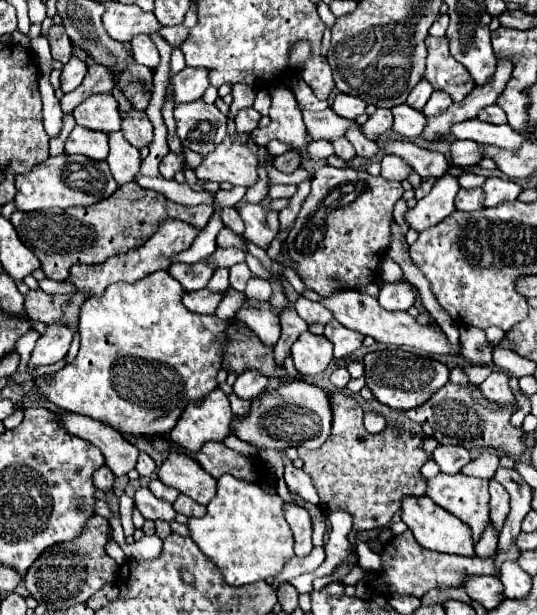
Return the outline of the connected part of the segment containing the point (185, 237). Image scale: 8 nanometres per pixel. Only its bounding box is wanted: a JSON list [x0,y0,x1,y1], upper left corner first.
[67,218,203,296]

